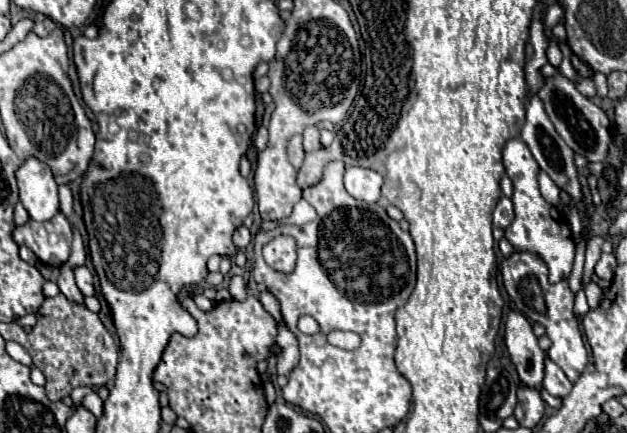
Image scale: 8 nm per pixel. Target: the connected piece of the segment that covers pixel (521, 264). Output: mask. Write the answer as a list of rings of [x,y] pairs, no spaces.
[[[515,253],[513,257],[505,259],[501,267],[503,267],[505,289],[511,295],[517,311],[523,311],[523,315],[527,315],[533,323],[537,321],[547,329],[547,337],[553,341],[547,355],[565,371],[567,379],[575,383],[579,375],[585,371],[589,357],[587,357],[587,349],[585,349],[585,343],[579,331],[577,317],[573,313],[573,293],[569,285],[567,283],[549,285],[547,267],[543,267],[543,263],[535,259],[535,255]]]

